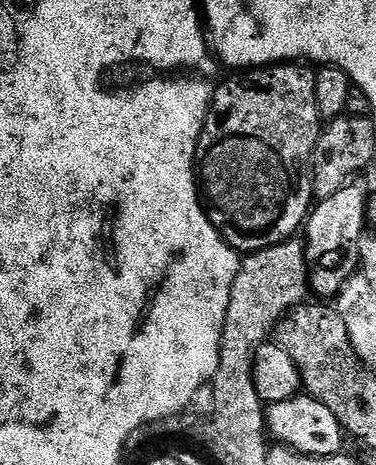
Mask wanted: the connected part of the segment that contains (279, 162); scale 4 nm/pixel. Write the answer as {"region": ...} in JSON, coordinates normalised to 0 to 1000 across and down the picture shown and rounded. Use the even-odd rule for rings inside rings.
{"region":[[[793,133],[723,138],[713,146],[668,146],[636,153],[630,159],[612,159],[601,174],[593,170],[569,191],[569,213],[559,226],[559,243],[548,247],[537,295],[527,299],[521,385],[532,398],[535,419],[553,441],[559,473],[590,501],[590,510],[609,520],[612,531],[636,546],[689,542],[713,529],[734,529],[737,525],[753,525],[758,516],[785,514],[806,497],[814,475],[824,471],[830,441],[840,430],[827,353],[851,290],[851,252],[840,228],[840,168],[835,159],[838,148],[832,144],[806,142]]]}

